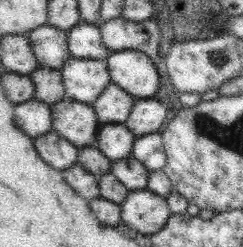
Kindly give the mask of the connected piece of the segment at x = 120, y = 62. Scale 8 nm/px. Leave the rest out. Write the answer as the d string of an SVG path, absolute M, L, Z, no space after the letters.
M120 50L108 52L104 60L107 63L109 78L112 83L115 83L133 98L154 98L158 87L160 87L160 75L156 72L153 59L136 50Z

